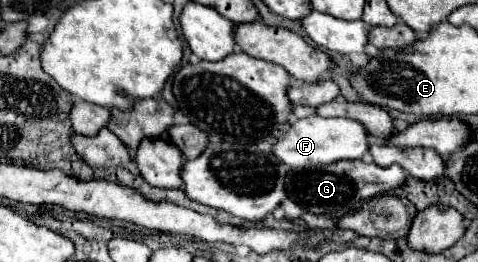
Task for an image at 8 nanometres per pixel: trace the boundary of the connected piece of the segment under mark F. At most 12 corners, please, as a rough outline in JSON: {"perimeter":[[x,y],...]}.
{"perimeter":[[350,118],[296,120],[274,144],[293,170],[368,152],[368,130]]}

